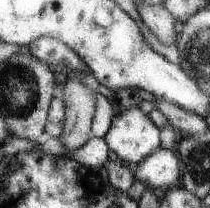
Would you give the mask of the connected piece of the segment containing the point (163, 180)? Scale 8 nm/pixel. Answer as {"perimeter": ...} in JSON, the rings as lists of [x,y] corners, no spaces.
{"perimeter":[[[157,147],[143,162],[138,162],[136,169],[130,171],[130,174],[145,187],[162,192],[179,185],[181,165],[174,149]]]}

